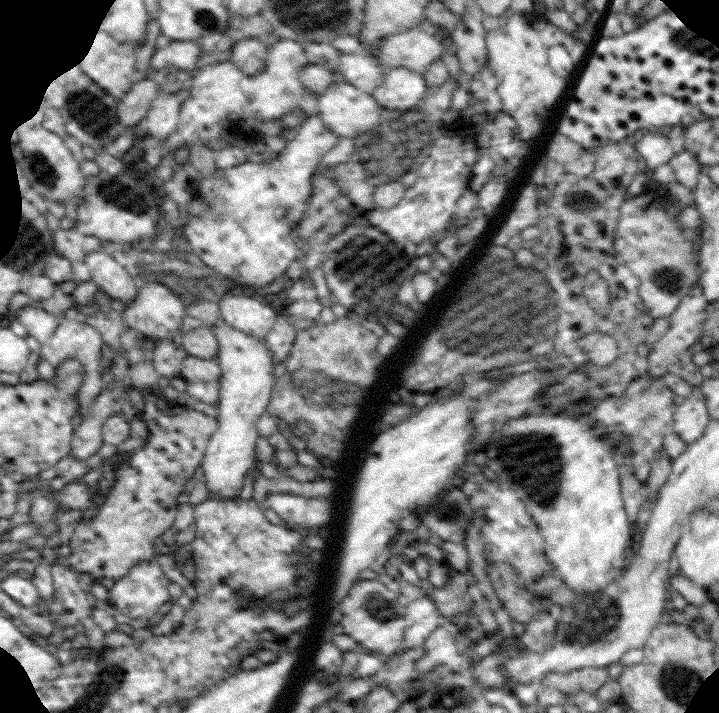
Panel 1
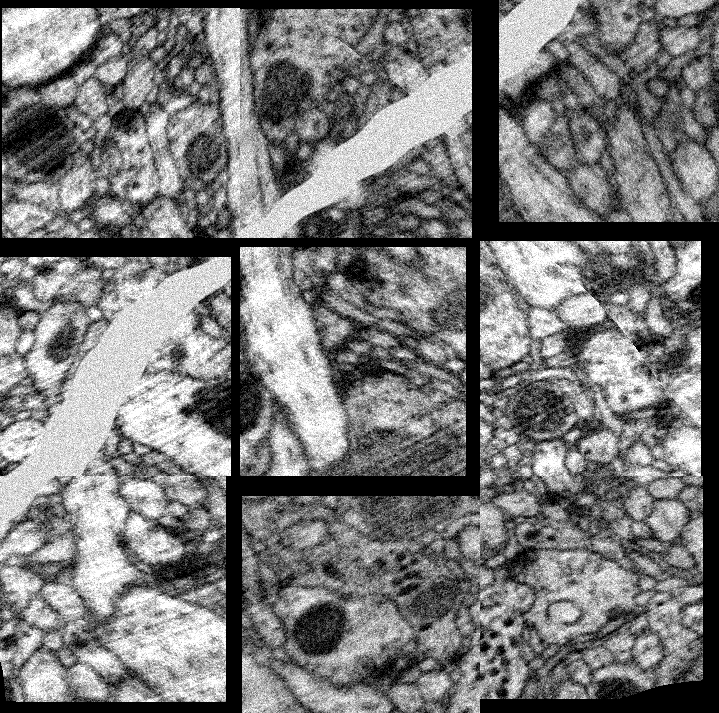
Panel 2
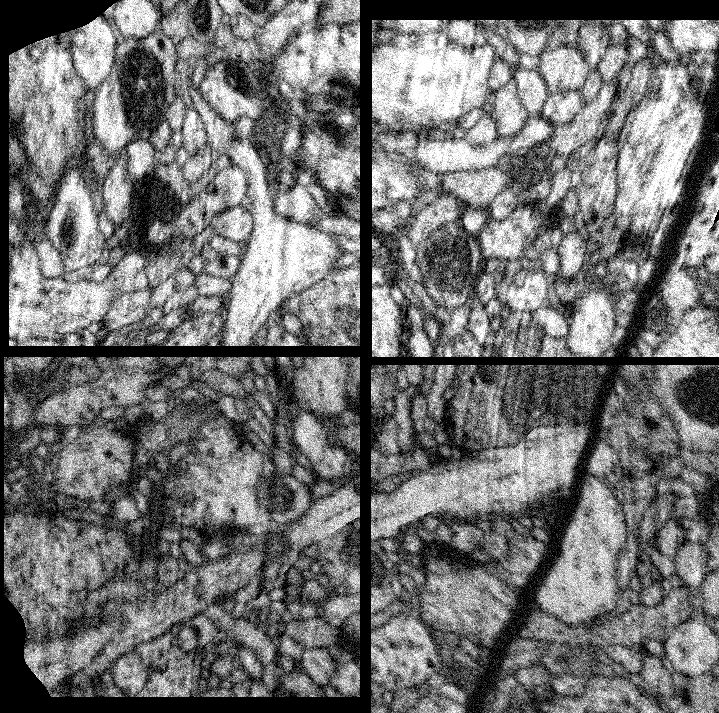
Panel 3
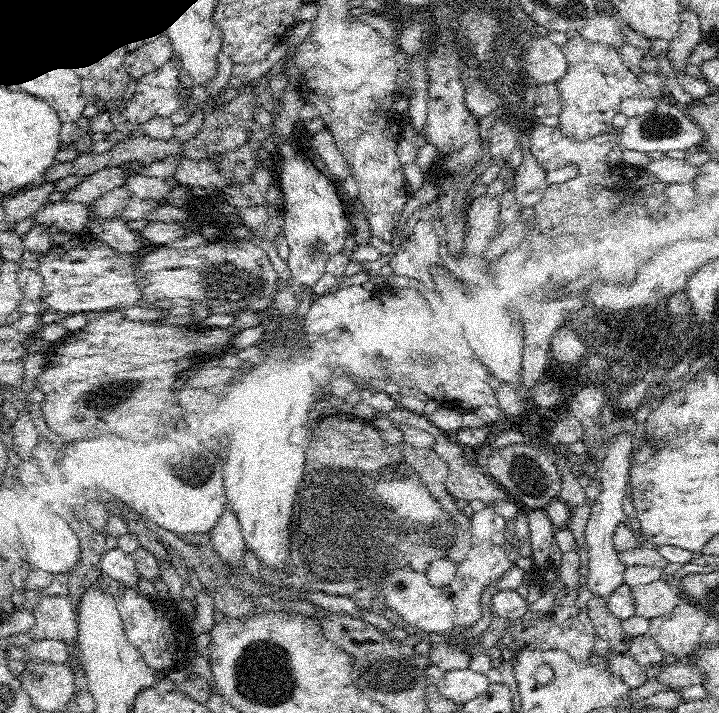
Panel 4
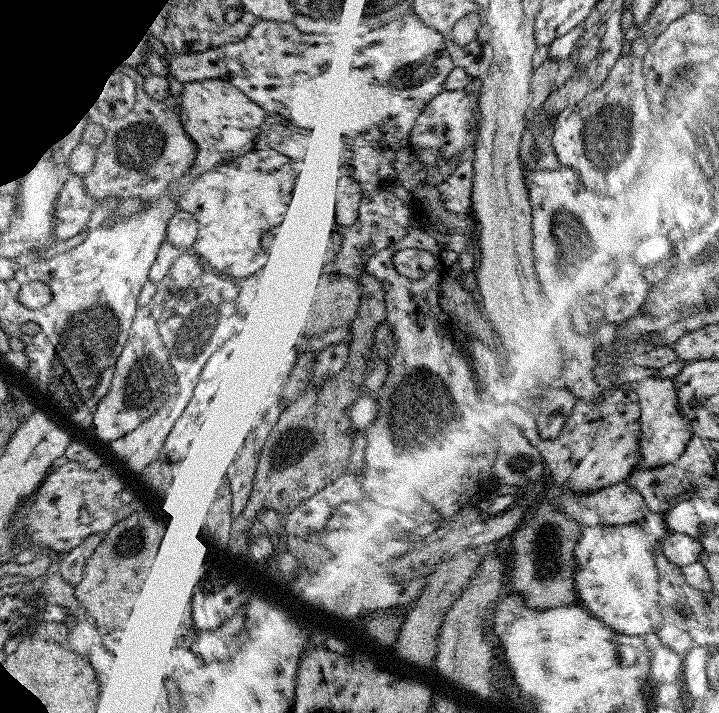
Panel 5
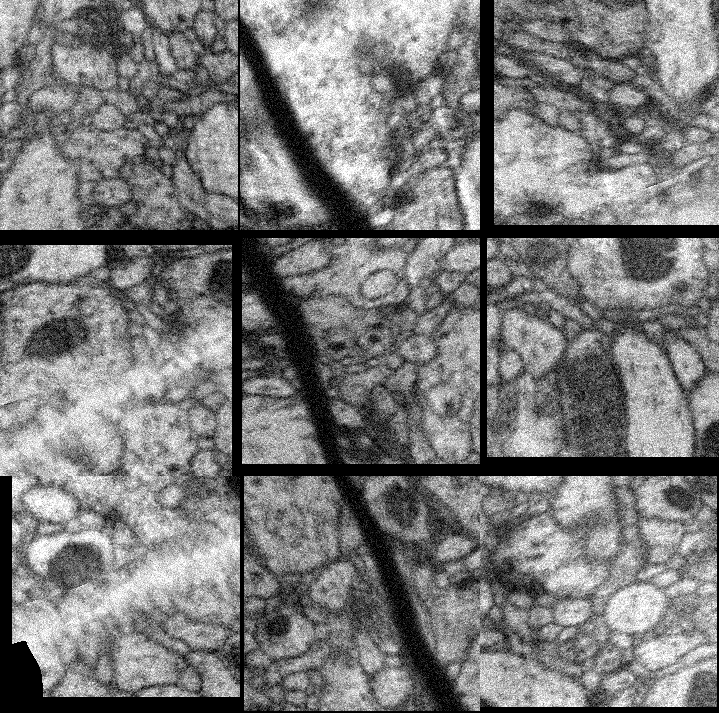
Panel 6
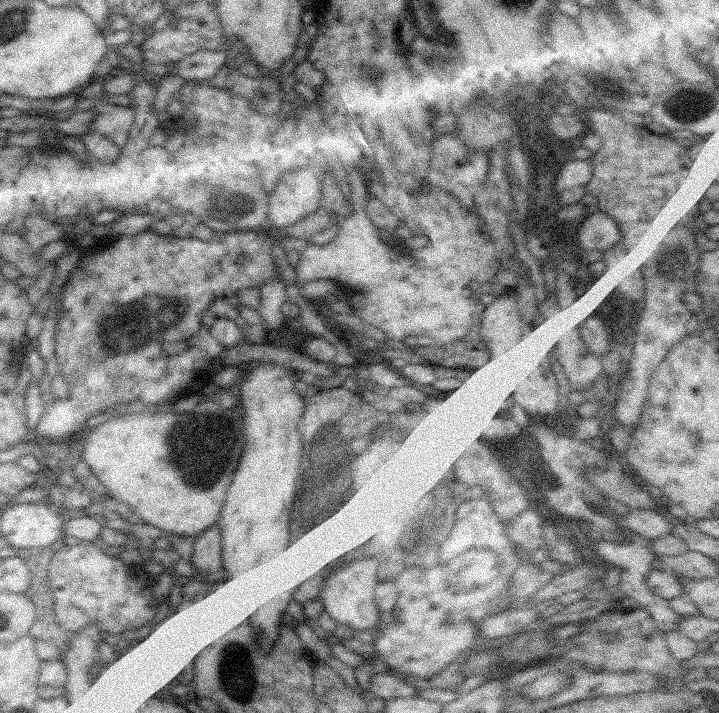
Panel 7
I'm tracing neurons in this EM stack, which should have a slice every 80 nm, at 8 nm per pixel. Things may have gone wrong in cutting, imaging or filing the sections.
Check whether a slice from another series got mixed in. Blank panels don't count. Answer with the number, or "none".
5

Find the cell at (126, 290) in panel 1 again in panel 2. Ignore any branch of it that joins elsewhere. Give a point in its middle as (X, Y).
(695, 169)

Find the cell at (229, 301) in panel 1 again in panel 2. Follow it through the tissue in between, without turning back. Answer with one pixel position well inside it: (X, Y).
(591, 310)

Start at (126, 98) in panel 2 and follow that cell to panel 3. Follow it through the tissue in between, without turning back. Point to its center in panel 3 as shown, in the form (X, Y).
(312, 632)

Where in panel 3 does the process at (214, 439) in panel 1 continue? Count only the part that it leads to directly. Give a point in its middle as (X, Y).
(282, 257)

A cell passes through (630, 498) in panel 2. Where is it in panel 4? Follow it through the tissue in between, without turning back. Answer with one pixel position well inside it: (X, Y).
(622, 603)

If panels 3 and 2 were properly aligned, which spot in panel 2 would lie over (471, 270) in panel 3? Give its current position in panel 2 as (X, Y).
(536, 431)

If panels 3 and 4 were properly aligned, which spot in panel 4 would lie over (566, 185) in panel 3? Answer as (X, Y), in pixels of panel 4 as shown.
(559, 598)

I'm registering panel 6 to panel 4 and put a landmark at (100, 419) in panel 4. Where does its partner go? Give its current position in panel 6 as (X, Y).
(62, 308)

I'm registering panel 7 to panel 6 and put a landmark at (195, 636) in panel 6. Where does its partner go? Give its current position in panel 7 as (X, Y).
(627, 7)

